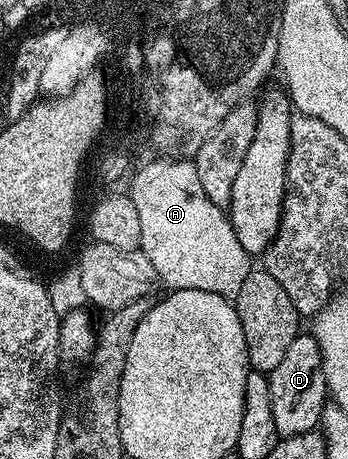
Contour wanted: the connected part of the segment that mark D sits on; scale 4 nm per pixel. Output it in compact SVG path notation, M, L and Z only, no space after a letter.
M301 332L296 335L290 348L286 348L286 356L282 356L278 368L268 374L268 383L270 405L274 411L274 428L278 428L281 439L293 438L319 427L322 408L329 401L330 395L324 375L322 352L311 333Z

